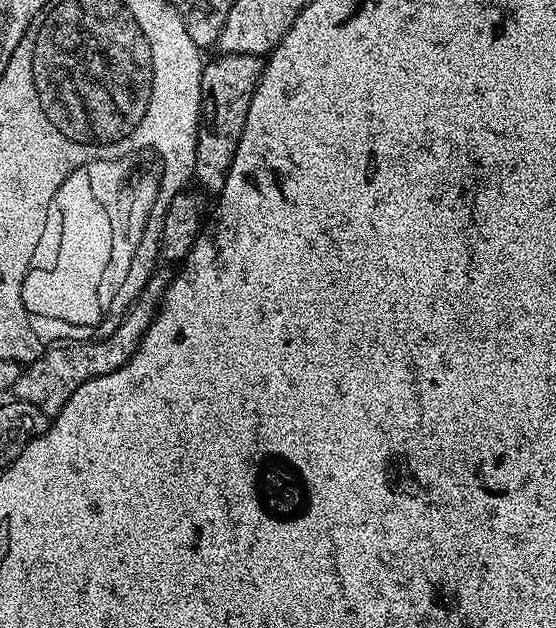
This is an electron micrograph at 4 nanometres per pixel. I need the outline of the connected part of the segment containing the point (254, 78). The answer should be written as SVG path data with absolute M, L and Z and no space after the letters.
M220 54L213 62L209 61L202 72L202 125L196 137L194 182L197 187L205 186L200 188L209 195L212 193L212 196L219 196L224 190L226 176L238 152L238 140L242 140L242 132L246 128L246 112L250 112L250 100L264 75L264 64L265 59L259 54Z

